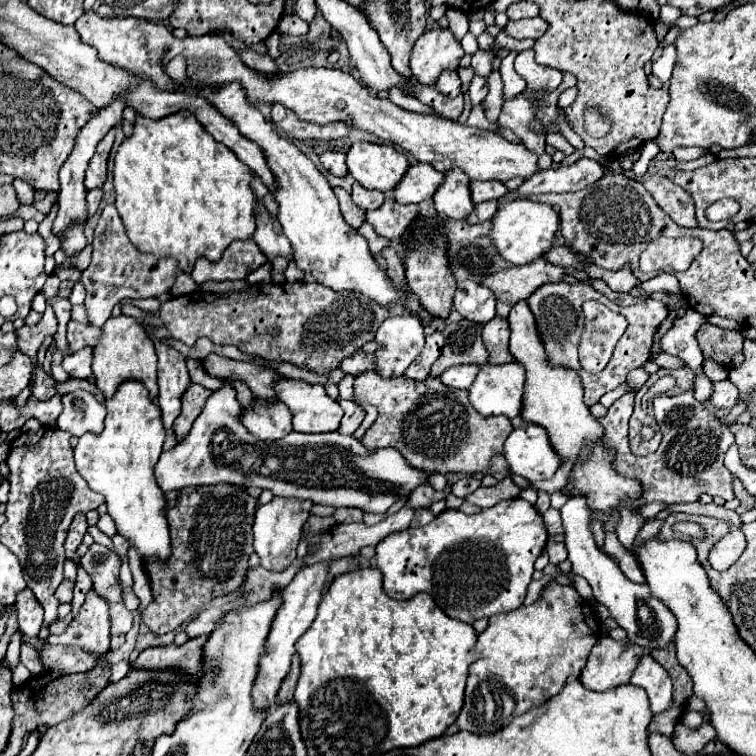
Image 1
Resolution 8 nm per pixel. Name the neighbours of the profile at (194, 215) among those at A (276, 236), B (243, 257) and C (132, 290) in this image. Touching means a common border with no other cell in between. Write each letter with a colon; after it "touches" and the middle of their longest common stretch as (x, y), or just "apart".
A: touches (255, 224)
B: touches (207, 258)
C: touches (138, 247)

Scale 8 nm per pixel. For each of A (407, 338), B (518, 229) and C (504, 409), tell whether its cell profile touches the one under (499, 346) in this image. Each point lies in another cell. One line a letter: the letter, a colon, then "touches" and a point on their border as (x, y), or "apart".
A: apart
B: apart
C: touches (500, 363)

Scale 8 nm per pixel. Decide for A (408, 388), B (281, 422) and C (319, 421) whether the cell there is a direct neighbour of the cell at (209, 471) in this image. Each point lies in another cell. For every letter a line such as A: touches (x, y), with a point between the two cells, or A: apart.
A: touches (402, 457)
B: touches (254, 435)
C: touches (314, 432)

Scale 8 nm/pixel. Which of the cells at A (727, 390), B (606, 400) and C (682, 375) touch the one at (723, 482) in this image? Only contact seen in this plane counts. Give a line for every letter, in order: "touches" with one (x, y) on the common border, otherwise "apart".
A: touches (710, 408)
B: touches (618, 398)
C: touches (681, 392)

